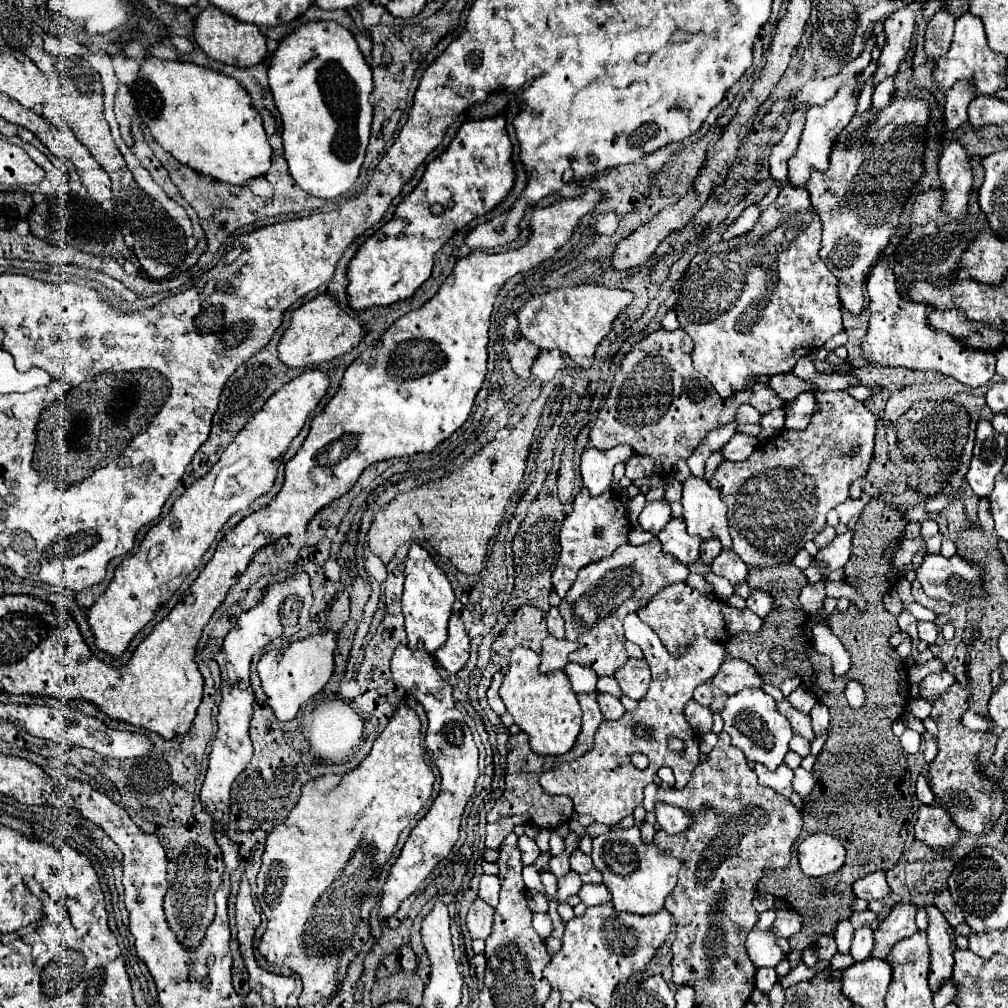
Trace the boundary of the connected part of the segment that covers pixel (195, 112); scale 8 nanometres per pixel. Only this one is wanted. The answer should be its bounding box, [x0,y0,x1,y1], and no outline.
[132,58,272,186]

